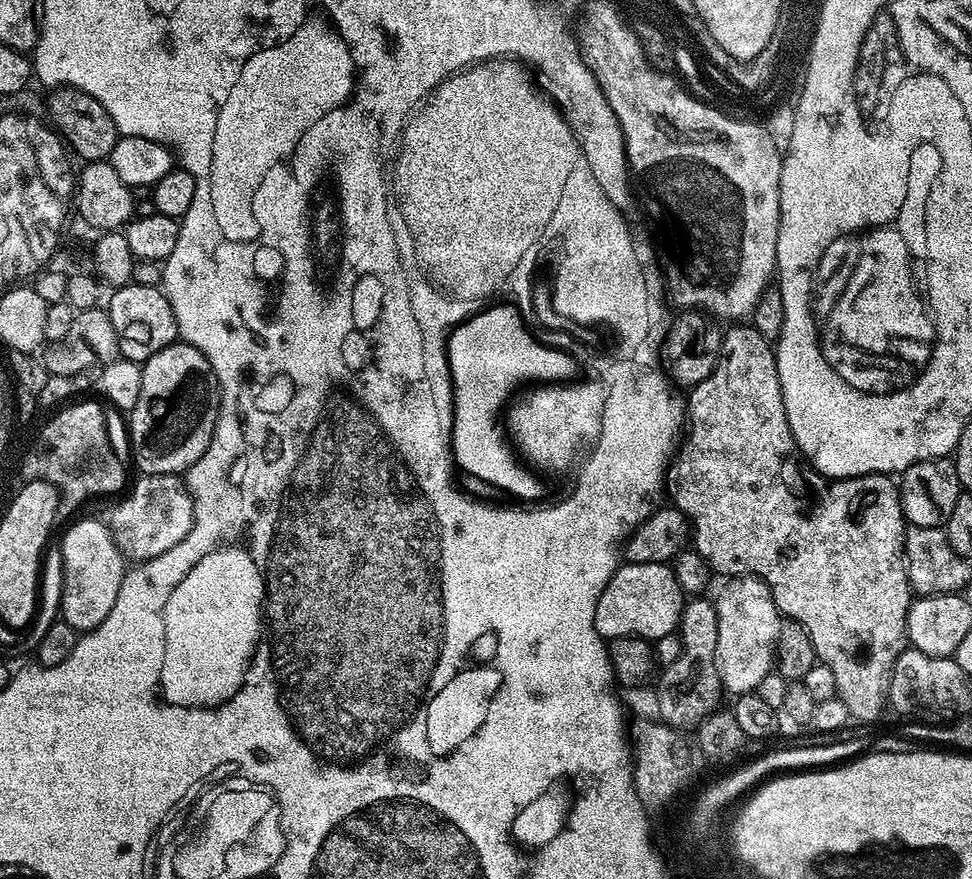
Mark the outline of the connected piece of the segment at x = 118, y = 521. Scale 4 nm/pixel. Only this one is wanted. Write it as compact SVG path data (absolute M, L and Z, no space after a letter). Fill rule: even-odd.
M144 474L139 478L141 480L133 486L132 493L125 500L117 499L117 504L106 515L108 533L128 562L143 562L166 554L166 550L178 546L178 542L186 538L192 525L192 497L179 475Z

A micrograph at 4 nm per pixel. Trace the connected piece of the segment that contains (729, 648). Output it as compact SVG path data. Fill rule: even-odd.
M740 575L727 577L722 583L717 596L714 596L718 618L718 646L715 647L715 654L720 681L729 693L755 693L758 682L762 682L762 678L774 670L782 617L773 600L772 591L764 580Z

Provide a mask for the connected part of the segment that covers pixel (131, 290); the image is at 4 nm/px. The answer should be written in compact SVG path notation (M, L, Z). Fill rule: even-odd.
M131 282L117 287L106 311L114 328L119 355L125 360L143 362L158 354L158 350L177 343L174 310L170 310L170 302L159 287L151 288Z

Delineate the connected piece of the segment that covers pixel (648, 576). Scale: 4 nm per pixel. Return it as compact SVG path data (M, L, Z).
M621 563L610 582L598 598L594 622L598 634L605 638L614 636L641 636L656 641L677 631L684 612L686 593L680 588L675 567L668 564Z

